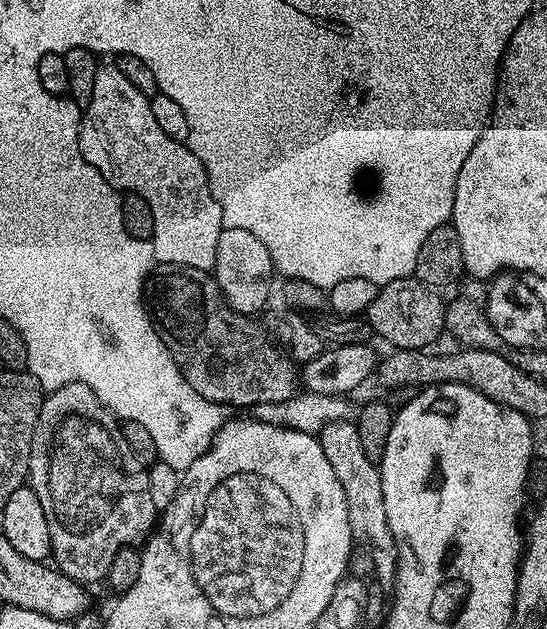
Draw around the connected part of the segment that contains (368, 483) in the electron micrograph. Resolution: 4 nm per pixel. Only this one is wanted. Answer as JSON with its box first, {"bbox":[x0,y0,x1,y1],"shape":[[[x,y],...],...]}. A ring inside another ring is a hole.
{"bbox":[320,422,398,593],"shape":[[[328,422],[320,430],[320,439],[324,446],[324,454],[328,458],[328,463],[332,466],[332,471],[336,473],[341,486],[344,489],[346,501],[348,502],[349,525],[352,528],[355,543],[366,549],[370,554],[370,559],[374,564],[374,576],[378,584],[377,589],[384,593],[393,593],[397,584],[398,569],[398,544],[392,538],[392,532],[388,529],[387,514],[384,509],[383,484],[381,469],[379,465],[364,454],[364,446],[360,446],[360,434],[357,423],[354,422]]]}

